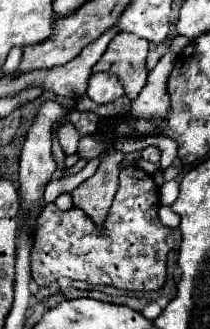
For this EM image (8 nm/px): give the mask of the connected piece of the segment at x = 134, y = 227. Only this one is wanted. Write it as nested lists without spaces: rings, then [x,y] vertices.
[[[127,167],[119,175],[119,191],[115,195],[115,201],[109,209],[109,215],[101,227],[93,223],[89,215],[85,215],[81,209],[69,209],[61,211],[55,203],[49,203],[39,215],[39,225],[31,249],[31,277],[39,287],[47,287],[53,281],[59,281],[63,277],[85,281],[93,285],[111,285],[117,289],[127,291],[155,291],[163,287],[167,277],[167,253],[173,249],[173,229],[165,227],[159,221],[159,187],[153,181],[149,173],[145,173],[139,167]]]

